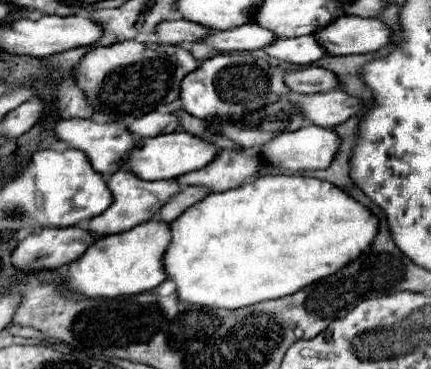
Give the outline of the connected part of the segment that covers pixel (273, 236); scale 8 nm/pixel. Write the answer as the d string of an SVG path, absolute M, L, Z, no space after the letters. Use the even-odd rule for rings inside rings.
M264 175L264 177L256 177L254 181L240 185L236 189L230 191L222 191L222 193L208 193L202 201L194 203L190 209L186 209L178 219L174 219L170 223L170 231L172 231L172 241L164 253L164 271L168 275L168 279L172 279L176 283L176 293L178 293L178 301L186 301L192 305L206 305L206 307L222 307L222 309L240 309L246 305L254 305L258 301L266 301L266 299L278 299L290 293L296 293L298 289L302 289L304 285L310 285L322 277L328 277L336 271L340 271L346 263L358 259L374 241L376 233L378 233L378 219L358 201L354 201L350 195L346 195L342 189L338 189L332 183L314 179L314 177L304 177L304 175Z

